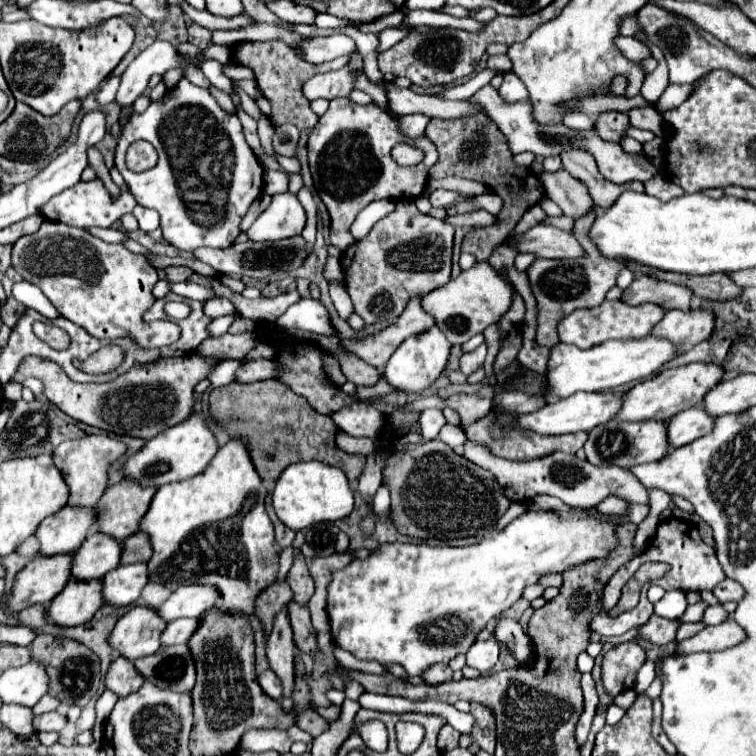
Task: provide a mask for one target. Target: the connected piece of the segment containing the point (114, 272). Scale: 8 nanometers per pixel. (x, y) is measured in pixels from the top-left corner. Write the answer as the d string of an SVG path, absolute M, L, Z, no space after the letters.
M48 222L40 226L38 232L30 236L22 236L14 248L12 248L12 268L30 284L38 286L44 296L58 308L58 312L72 320L74 324L82 326L88 330L88 334L104 340L114 340L114 338L126 338L130 336L136 340L140 348L160 348L168 346L172 342L142 342L140 336L146 330L146 322L142 320L142 314L152 306L154 296L152 296L152 286L158 282L156 268L138 254L132 254L126 246L122 244L108 244L96 236L92 236L84 228L76 226L64 226L62 222Z

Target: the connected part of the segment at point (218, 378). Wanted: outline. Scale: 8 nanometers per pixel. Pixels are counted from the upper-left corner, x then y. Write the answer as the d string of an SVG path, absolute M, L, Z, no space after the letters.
M226 360L226 362L218 364L218 366L210 372L208 380L212 382L212 386L228 386L228 384L232 384L232 382L236 380L236 370L238 370L242 364L244 364L242 360Z

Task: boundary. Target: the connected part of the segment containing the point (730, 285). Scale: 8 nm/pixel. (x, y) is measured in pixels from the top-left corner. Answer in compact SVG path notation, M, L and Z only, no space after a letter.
M624 262L624 264L634 274L646 274L646 276L654 276L658 280L682 284L682 286L690 288L700 298L720 298L720 300L726 300L726 298L738 296L740 290L742 290L726 274L708 274L708 276L664 274L664 270L648 270L648 266L636 266L636 262Z

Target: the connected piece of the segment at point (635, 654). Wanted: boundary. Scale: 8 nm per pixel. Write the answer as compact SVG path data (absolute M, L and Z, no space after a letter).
M624 642L608 650L602 662L602 680L606 690L612 696L618 696L620 692L632 688L636 672L644 664L644 660L644 648L636 642Z

